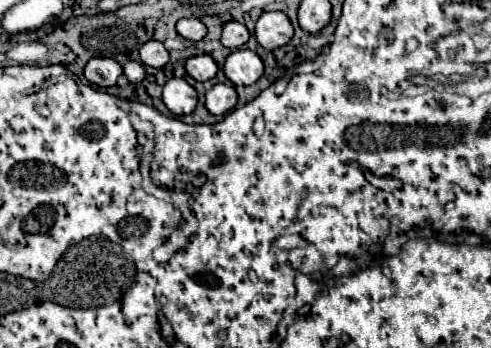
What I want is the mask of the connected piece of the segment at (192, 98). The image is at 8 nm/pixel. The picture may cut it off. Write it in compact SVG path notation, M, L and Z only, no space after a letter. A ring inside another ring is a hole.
M171 78L163 86L163 102L167 110L175 116L191 114L197 106L197 92L183 78Z

